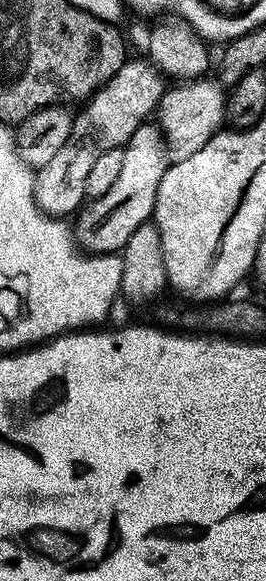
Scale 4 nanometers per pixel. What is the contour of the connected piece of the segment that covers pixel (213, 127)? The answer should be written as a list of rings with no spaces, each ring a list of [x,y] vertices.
[[[202,77],[173,85],[166,90],[155,112],[156,122],[161,128],[164,146],[174,160],[191,157],[211,137],[222,130],[225,118],[226,88],[213,77]]]

